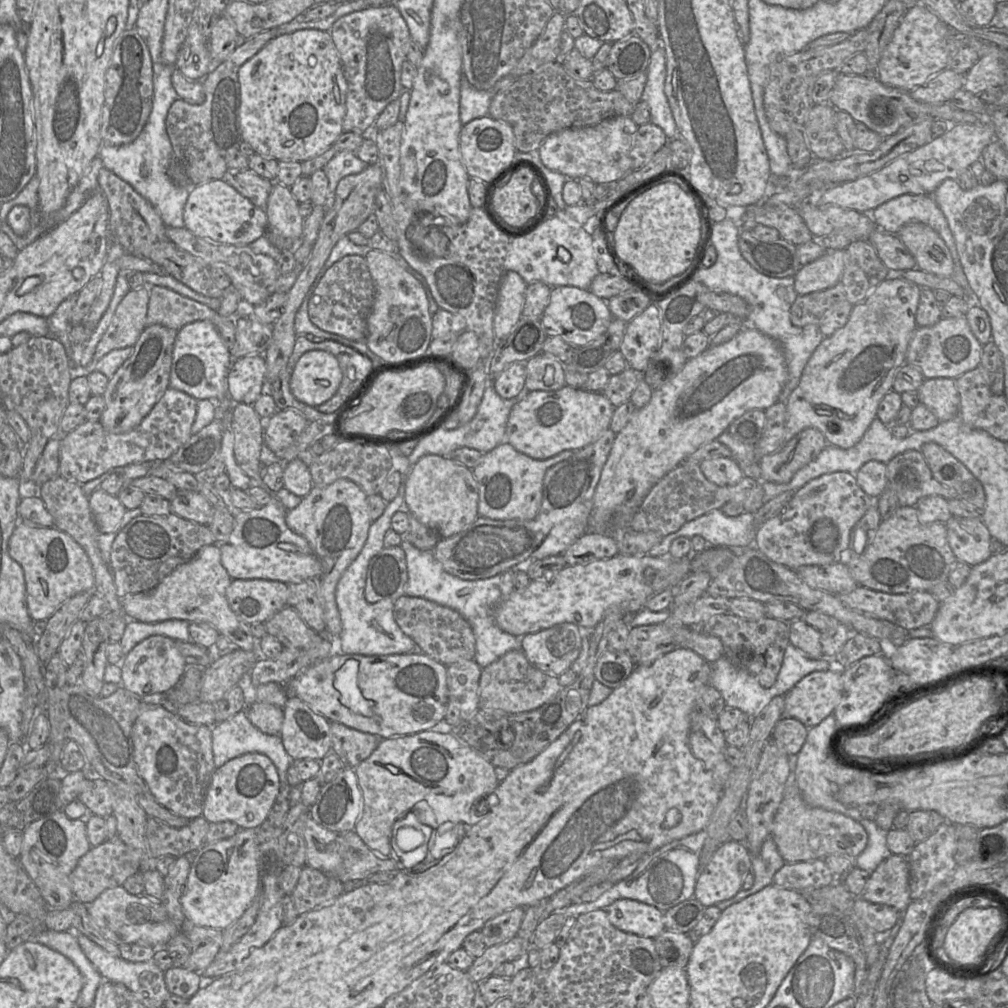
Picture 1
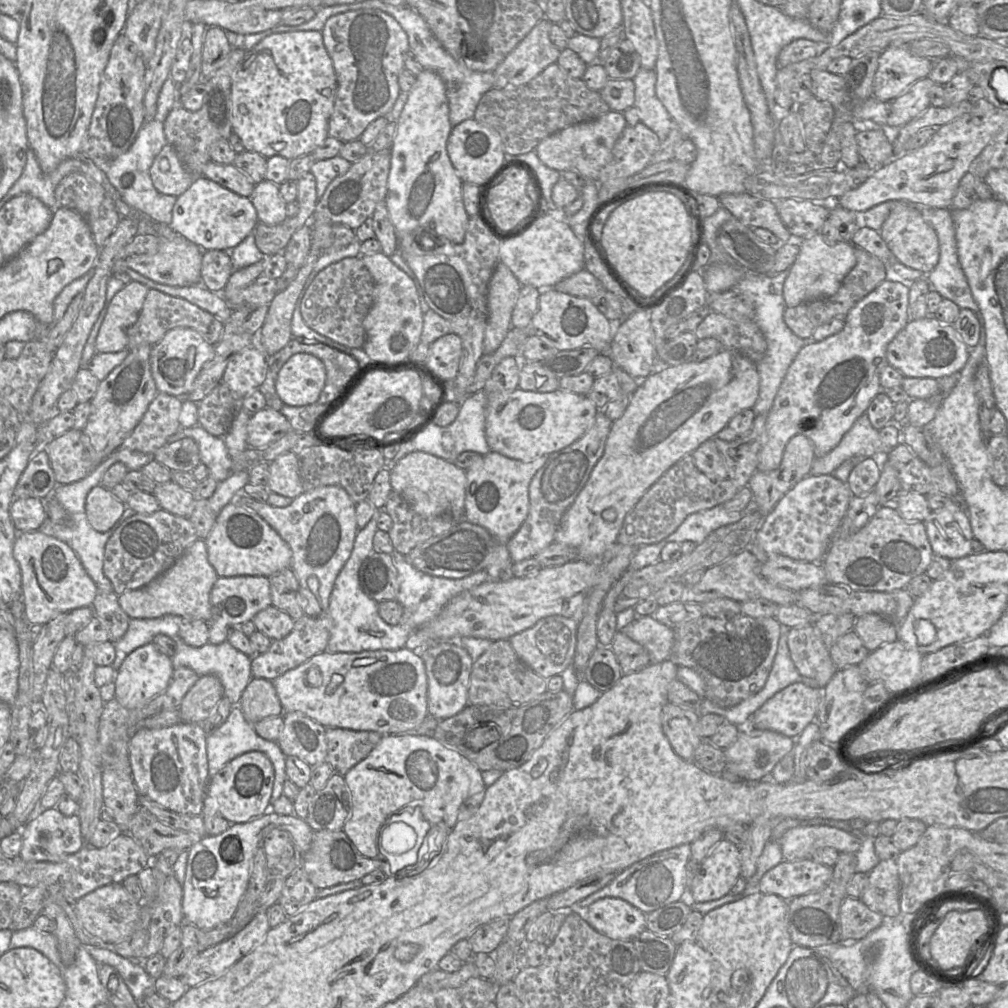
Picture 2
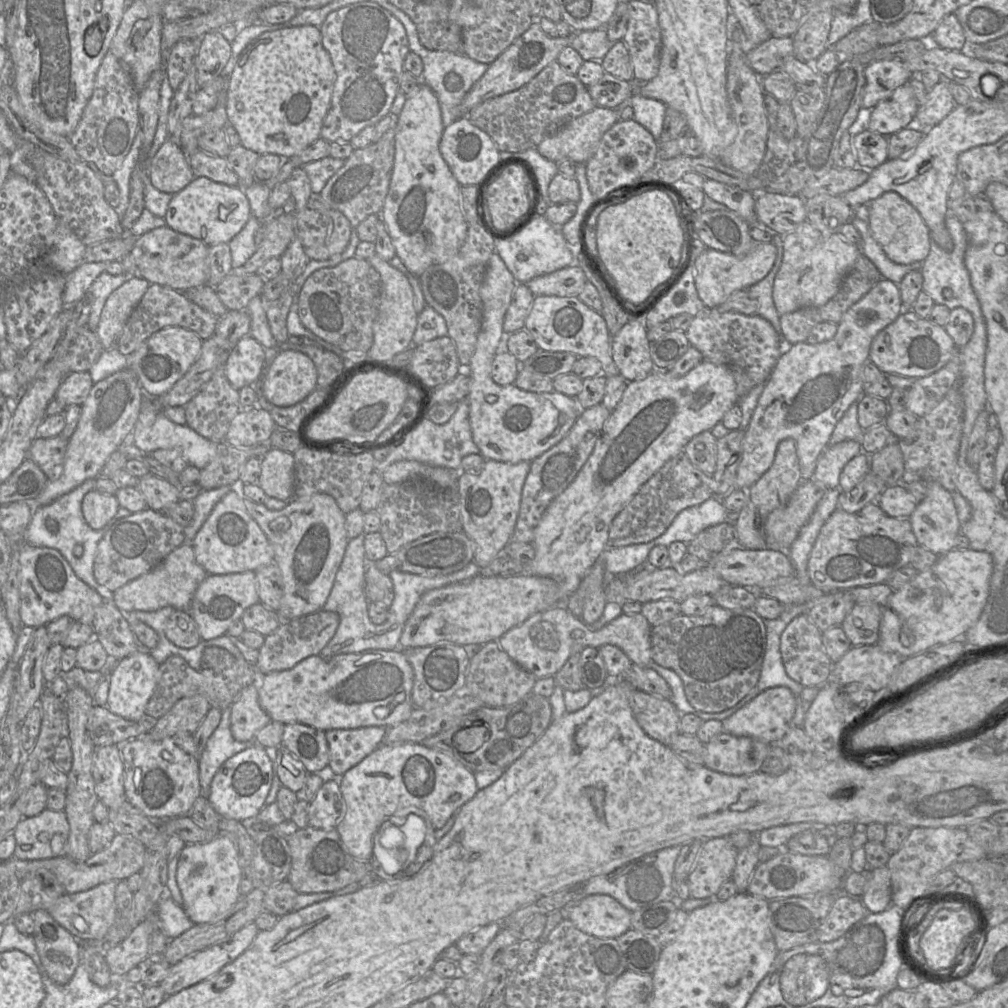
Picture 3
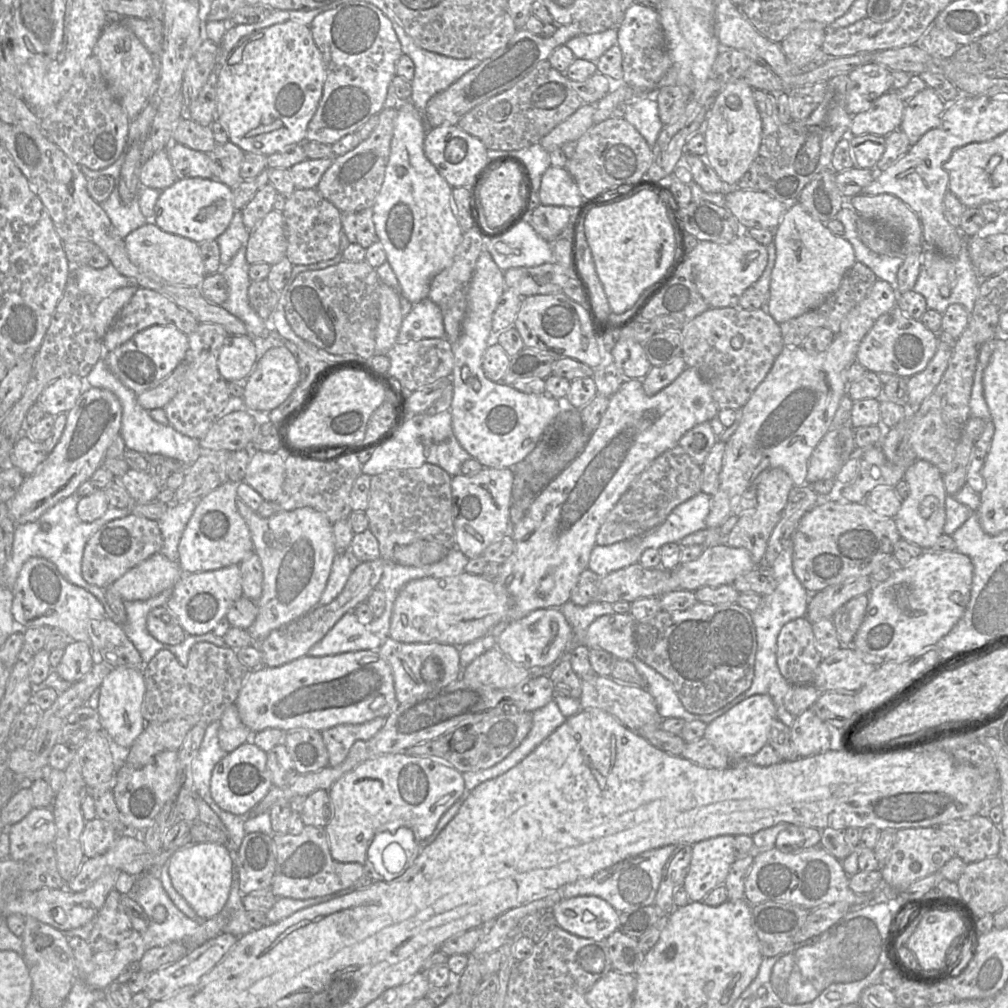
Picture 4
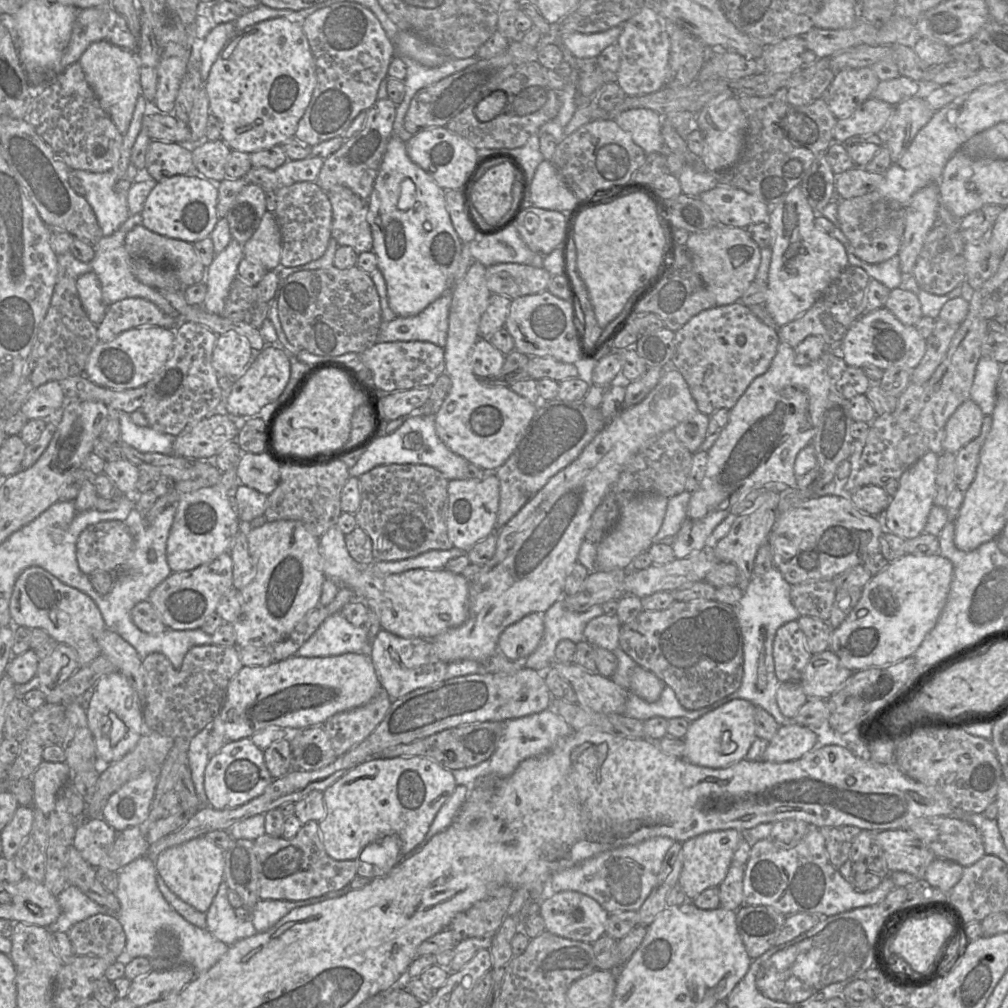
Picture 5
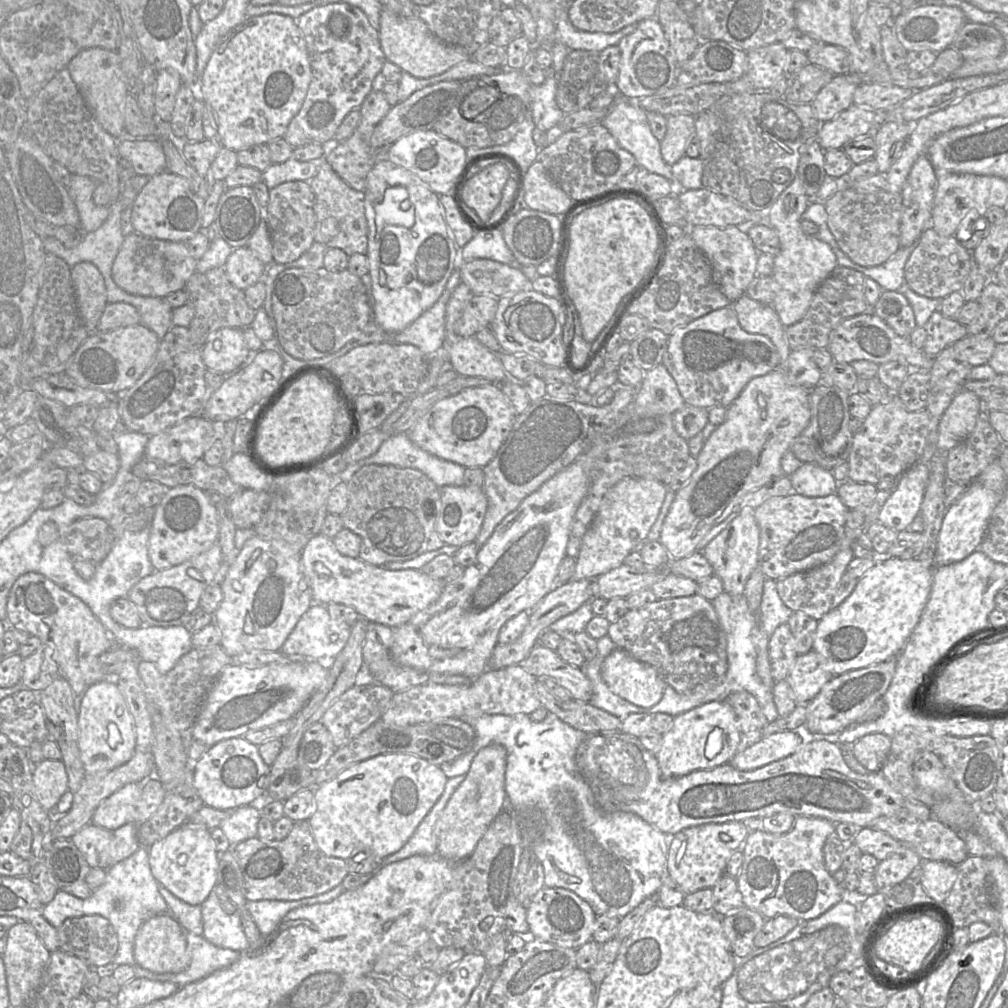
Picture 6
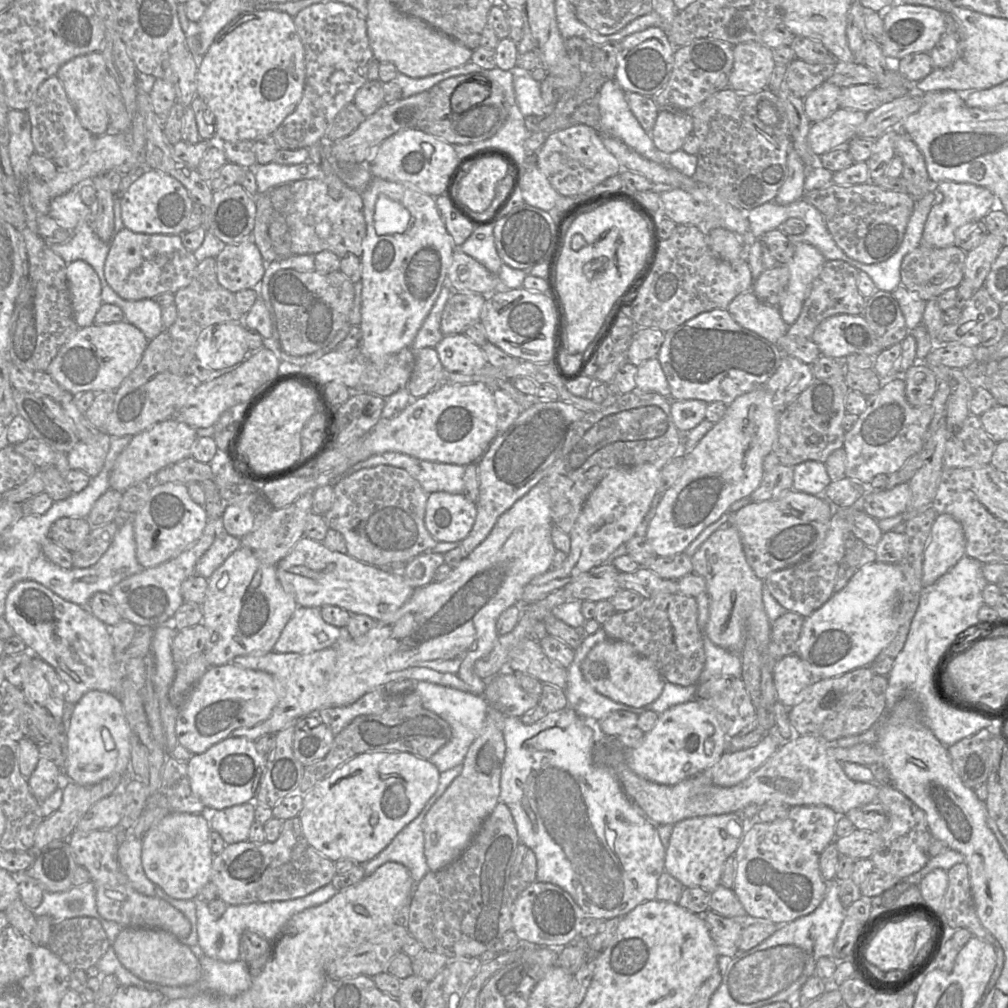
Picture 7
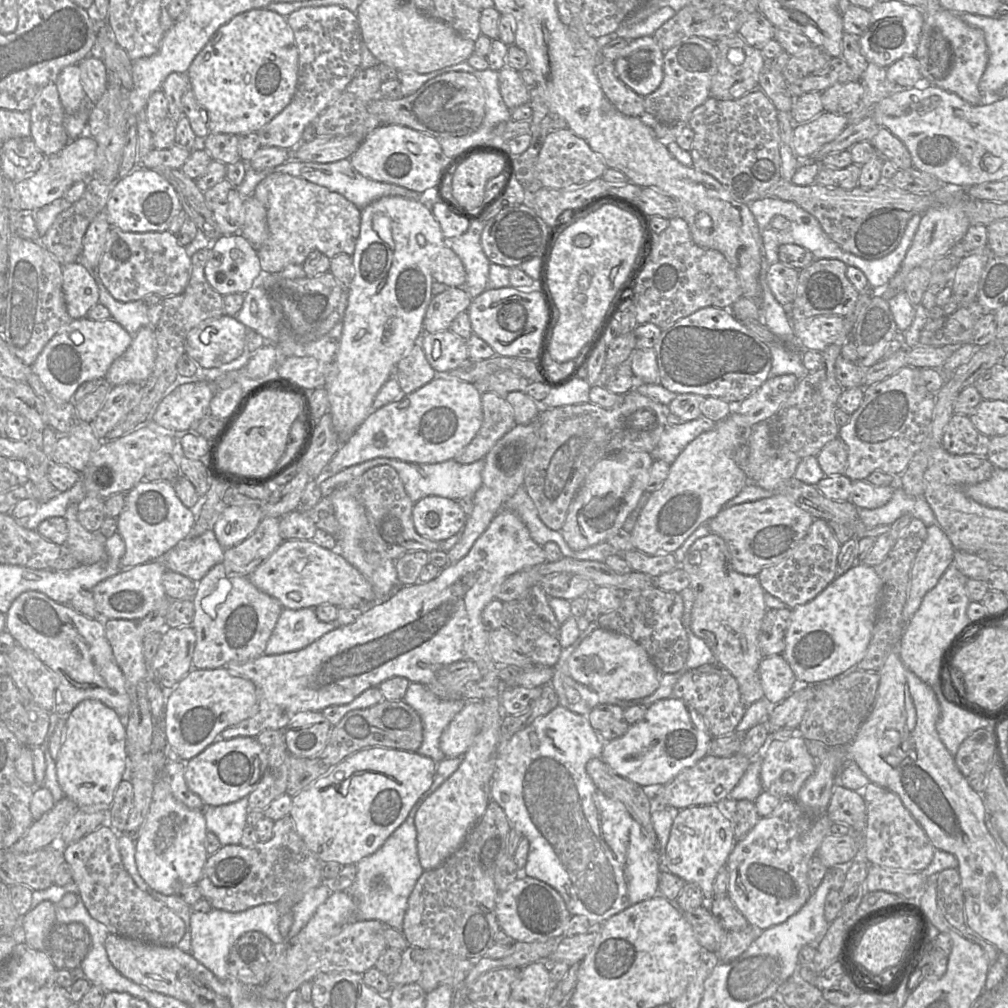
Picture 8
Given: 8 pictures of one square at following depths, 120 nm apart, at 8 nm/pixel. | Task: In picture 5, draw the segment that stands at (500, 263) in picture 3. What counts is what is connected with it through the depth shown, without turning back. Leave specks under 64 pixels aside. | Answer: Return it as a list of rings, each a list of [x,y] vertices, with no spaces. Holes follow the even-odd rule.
[[[473,261],[464,277],[455,281],[452,288],[449,328],[444,347],[445,373],[451,386],[435,414],[435,429],[440,440],[451,451],[486,472],[495,472],[517,448],[537,407],[509,387],[484,385],[472,371],[471,350],[480,338],[480,319],[492,294],[486,283],[486,268],[480,262]]]

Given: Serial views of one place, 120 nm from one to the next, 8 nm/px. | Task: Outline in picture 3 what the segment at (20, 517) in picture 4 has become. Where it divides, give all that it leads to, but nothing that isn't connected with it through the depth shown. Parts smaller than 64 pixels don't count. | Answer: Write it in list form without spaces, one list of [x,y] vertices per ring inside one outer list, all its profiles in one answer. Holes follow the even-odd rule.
[[[130,368],[94,383],[81,406],[77,427],[68,440],[62,474],[56,480],[48,480],[44,490],[34,500],[34,507],[49,505],[84,481],[101,475],[110,455],[130,439],[145,395],[137,375]]]

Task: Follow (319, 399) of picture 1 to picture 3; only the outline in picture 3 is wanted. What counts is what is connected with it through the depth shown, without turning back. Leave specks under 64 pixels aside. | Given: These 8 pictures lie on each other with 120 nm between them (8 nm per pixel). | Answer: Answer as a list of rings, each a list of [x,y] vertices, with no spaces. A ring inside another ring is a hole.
[[[285,350],[277,354],[264,375],[264,397],[278,407],[303,401],[317,386],[317,369],[306,354]]]

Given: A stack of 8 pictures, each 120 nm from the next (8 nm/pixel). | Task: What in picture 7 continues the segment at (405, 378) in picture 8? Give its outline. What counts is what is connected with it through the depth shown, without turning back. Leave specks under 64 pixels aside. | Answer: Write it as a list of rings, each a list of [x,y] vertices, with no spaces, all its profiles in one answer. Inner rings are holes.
[[[434,347],[415,350],[414,355],[414,367],[407,384],[410,402],[439,387],[444,369]]]

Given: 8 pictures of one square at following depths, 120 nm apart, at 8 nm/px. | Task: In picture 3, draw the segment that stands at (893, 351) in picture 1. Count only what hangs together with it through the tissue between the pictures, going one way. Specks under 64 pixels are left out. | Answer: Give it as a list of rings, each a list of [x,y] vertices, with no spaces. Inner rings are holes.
[[[881,279],[867,294],[843,315],[834,338],[820,344],[799,342],[786,345],[769,378],[764,383],[757,406],[742,441],[742,459],[737,469],[735,489],[748,489],[772,466],[781,441],[791,438],[796,442],[802,481],[813,477],[818,457],[828,446],[832,432],[852,403],[864,395],[863,367],[869,360],[873,338],[893,323],[902,312],[899,284]]]

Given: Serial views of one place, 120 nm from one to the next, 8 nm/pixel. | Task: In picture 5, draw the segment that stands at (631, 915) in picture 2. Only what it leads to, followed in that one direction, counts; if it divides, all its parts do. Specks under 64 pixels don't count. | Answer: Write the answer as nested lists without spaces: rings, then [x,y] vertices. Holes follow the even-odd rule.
[[[561,891],[540,903],[546,931],[570,940],[593,943],[605,934],[609,913],[593,898],[577,891]]]

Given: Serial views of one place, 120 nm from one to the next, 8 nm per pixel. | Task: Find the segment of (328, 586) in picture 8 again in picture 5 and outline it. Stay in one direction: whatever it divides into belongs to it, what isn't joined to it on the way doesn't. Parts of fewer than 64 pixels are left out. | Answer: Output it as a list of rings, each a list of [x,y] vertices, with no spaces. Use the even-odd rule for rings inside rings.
[[[336,525],[320,537],[319,549],[324,559],[325,579],[332,580],[339,588],[352,589],[357,597],[355,601],[366,603],[378,616],[382,629],[396,636],[433,639],[467,620],[469,584],[462,574],[446,569],[413,569],[390,575],[379,573],[373,564],[359,564],[350,556],[345,535]]]

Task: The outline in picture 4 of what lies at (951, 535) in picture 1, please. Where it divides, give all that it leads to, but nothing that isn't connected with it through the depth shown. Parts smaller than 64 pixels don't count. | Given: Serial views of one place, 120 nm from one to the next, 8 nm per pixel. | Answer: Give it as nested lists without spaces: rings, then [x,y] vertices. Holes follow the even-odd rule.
[[[917,459],[906,470],[903,479],[909,485],[910,494],[902,501],[901,508],[894,517],[897,529],[901,538],[919,546],[924,551],[929,551],[939,537],[944,534],[947,493],[942,474],[932,463]]]

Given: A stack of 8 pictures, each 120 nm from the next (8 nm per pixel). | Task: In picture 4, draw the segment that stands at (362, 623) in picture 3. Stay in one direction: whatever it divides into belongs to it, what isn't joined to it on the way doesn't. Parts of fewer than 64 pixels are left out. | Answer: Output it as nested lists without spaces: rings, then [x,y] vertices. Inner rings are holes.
[[[350,549],[337,554],[331,567],[326,588],[318,603],[319,606],[328,605],[341,593],[352,571],[359,563],[362,562],[355,560]],[[350,611],[308,651],[307,656],[331,656],[360,650],[378,651],[389,637],[386,633],[373,633],[371,623],[360,623],[354,611]]]

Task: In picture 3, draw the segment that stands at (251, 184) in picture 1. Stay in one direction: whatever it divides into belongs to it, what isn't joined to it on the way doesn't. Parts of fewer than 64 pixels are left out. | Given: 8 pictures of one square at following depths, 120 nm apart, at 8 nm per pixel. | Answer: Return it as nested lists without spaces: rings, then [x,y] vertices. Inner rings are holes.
[[[197,151],[187,156],[195,177],[207,177],[215,182],[238,186],[239,179],[226,158]]]

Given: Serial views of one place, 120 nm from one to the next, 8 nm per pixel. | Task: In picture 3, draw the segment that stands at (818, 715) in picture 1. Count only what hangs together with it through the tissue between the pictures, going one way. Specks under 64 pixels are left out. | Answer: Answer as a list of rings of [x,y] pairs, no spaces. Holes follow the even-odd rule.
[[[783,686],[760,693],[730,717],[722,720],[724,732],[735,736],[750,736],[767,744],[777,744],[792,728],[792,720],[799,698]]]

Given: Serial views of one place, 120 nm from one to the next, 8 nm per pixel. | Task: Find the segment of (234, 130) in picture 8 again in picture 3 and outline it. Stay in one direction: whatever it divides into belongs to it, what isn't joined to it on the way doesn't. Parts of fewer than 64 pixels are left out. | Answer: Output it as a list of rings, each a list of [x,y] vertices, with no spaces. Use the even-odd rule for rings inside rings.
[[[300,25],[264,32],[252,40],[243,50],[240,56],[236,59],[236,62],[230,73],[226,103],[228,123],[231,124],[237,131],[241,139],[241,145],[245,148],[256,152],[258,155],[276,154],[281,156],[283,159],[289,159],[301,153],[305,148],[320,138],[323,120],[330,108],[335,79],[335,69],[333,67],[330,55],[322,45],[322,35],[318,27],[313,25]]]

